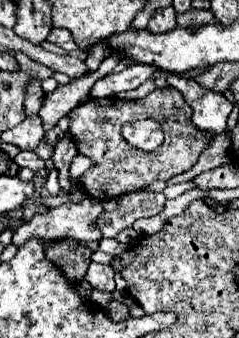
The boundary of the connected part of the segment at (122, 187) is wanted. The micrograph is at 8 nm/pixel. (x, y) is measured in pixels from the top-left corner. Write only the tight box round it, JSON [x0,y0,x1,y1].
[69,89,213,199]

